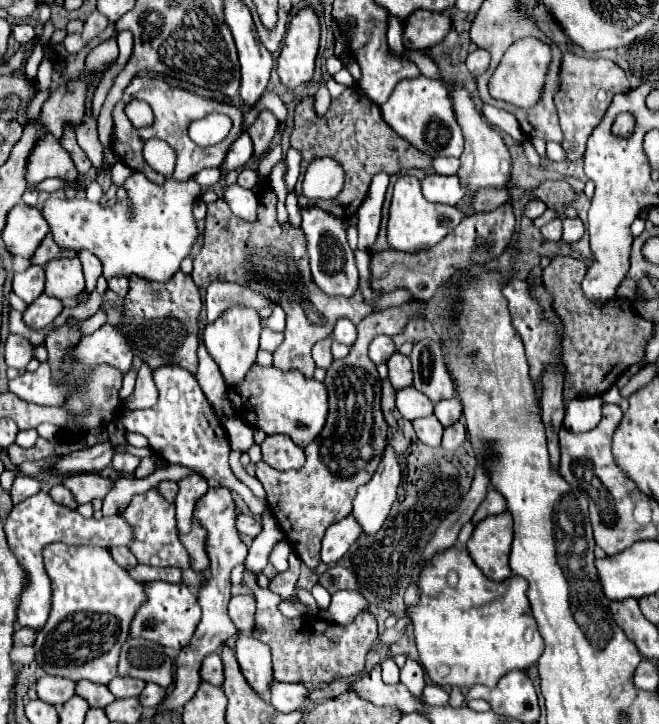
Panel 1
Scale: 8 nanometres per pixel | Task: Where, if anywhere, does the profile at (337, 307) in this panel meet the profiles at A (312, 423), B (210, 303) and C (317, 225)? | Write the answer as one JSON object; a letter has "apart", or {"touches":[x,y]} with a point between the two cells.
{"A":{"touches":[292,369]},"B":{"touches":[246,285]},"C":{"touches":[312,274]}}

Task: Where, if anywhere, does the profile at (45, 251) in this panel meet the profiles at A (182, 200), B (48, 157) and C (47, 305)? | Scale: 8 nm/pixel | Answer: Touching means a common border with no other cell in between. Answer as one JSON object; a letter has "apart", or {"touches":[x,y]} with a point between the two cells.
{"A":{"touches":[59,245]},"B":"apart","C":"apart"}

